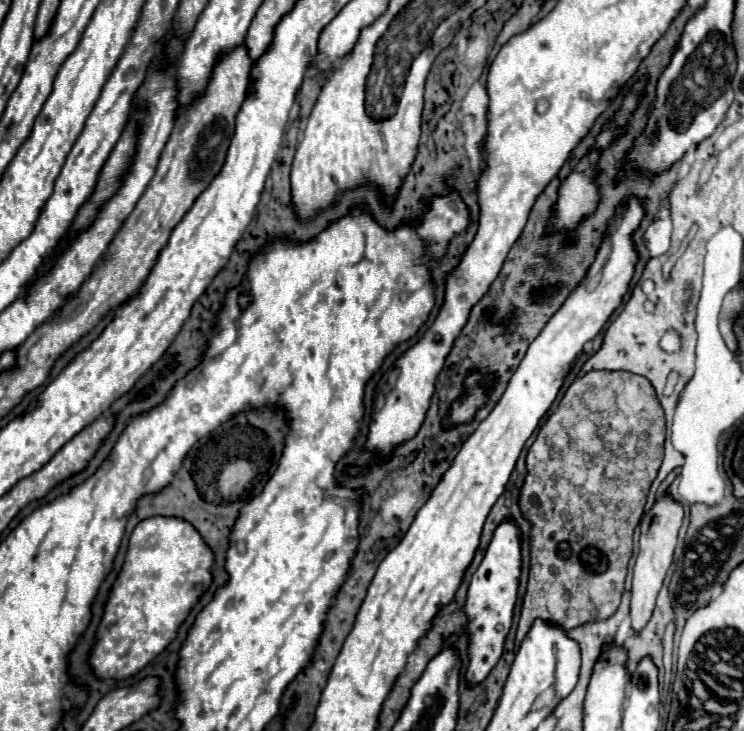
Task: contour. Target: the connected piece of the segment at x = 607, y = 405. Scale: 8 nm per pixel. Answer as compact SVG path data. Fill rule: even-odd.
M590 371L568 387L558 411L546 419L526 457L528 477L520 493L520 509L532 523L532 559L528 591L516 631L516 647L538 617L560 623L564 629L574 629L586 621L606 619L618 609L626 567L632 557L632 533L642 519L648 489L660 469L664 437L664 411L646 377L628 371ZM584 435L588 435L588 453L580 447L580 437Z

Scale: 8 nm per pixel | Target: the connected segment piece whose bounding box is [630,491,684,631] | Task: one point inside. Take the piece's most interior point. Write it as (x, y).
(658, 531)

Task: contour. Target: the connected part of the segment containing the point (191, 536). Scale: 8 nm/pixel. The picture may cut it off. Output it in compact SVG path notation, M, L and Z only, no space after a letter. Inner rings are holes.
M154 515L152 519L140 521L130 535L124 567L110 591L102 623L98 627L98 641L90 657L96 675L102 679L126 679L146 667L158 653L162 653L176 639L178 629L186 621L192 607L210 589L212 567L214 551L206 545L202 535L190 521L162 515Z

